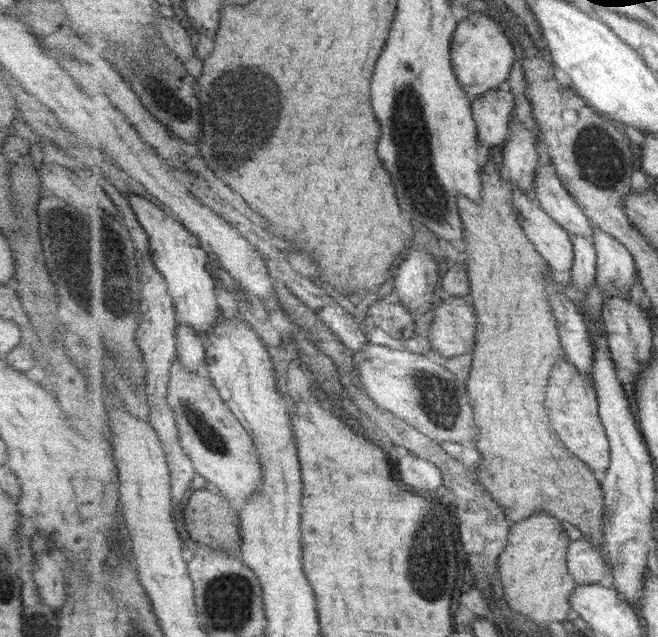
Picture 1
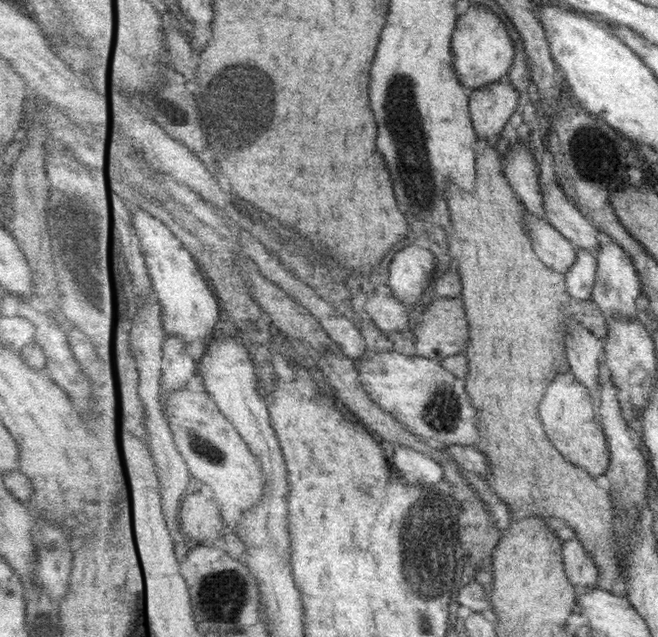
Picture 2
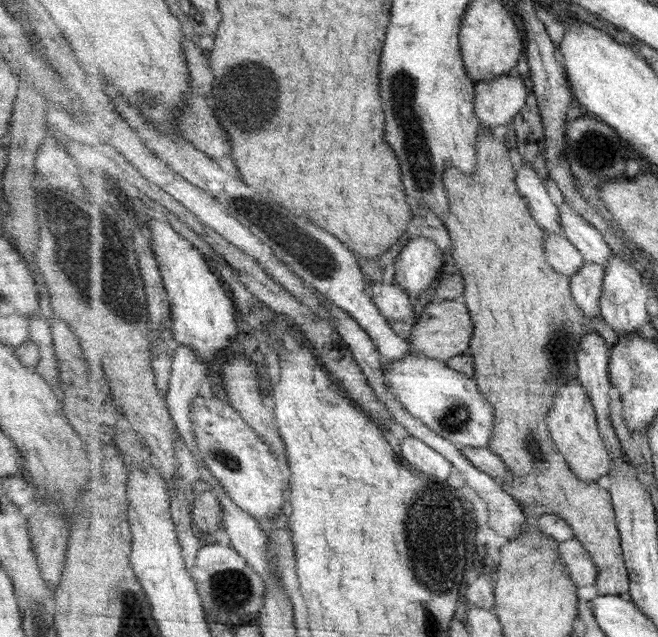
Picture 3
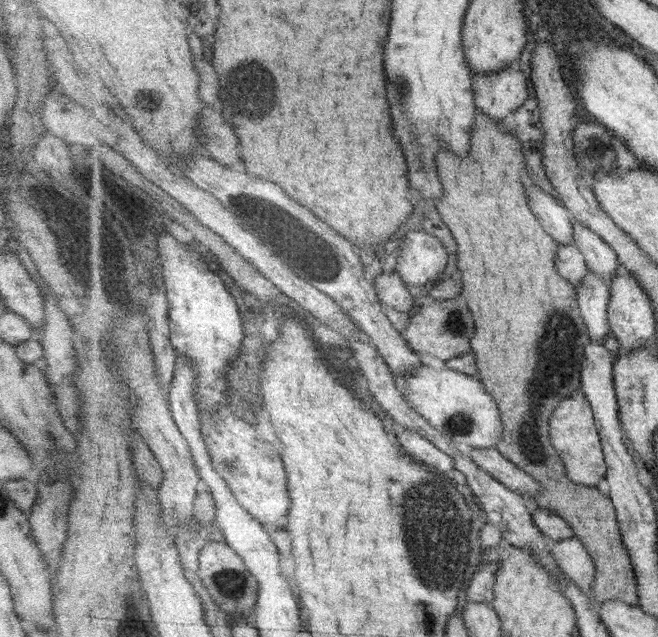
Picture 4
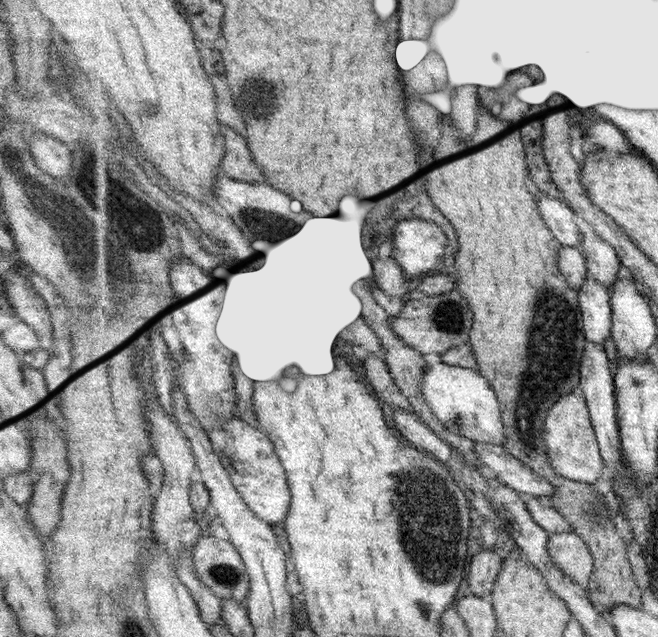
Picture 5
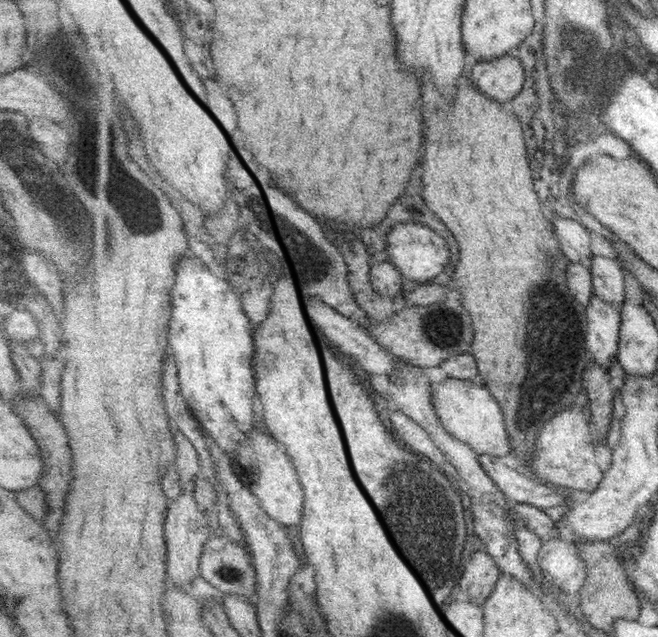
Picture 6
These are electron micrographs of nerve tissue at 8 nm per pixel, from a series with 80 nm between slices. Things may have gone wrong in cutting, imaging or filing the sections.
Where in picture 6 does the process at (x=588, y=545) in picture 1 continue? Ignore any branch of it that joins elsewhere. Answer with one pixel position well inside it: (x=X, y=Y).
(x=561, y=562)

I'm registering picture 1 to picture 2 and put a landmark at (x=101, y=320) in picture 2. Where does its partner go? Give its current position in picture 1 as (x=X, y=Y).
(x=89, y=321)

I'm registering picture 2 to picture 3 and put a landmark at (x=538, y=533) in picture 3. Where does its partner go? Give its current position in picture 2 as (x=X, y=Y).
(x=534, y=533)

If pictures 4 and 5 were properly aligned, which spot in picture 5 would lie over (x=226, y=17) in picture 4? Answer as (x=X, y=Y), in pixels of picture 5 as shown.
(x=231, y=26)

